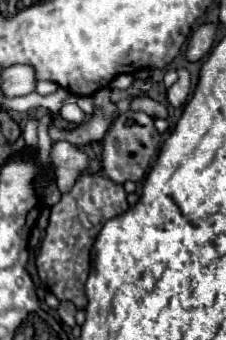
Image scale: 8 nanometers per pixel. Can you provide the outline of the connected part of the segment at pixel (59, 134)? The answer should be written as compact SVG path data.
M109 88L97 90L93 94L93 106L95 106L95 110L93 110L87 124L75 128L71 132L65 132L65 130L50 125L49 135L53 136L53 140L67 140L77 147L101 140L107 134L107 130L111 128L111 124L119 118L117 106L111 100L111 90Z

